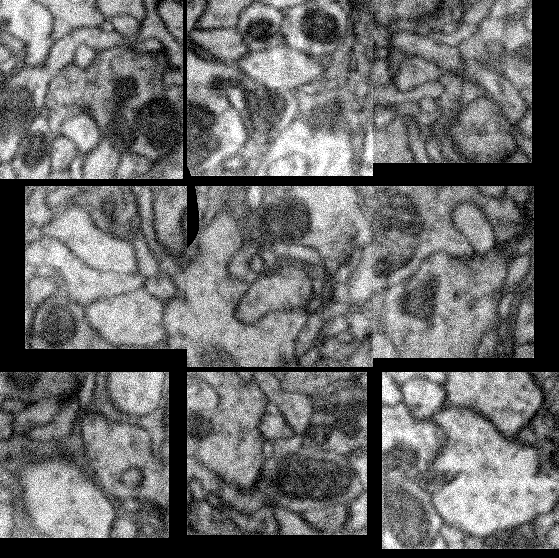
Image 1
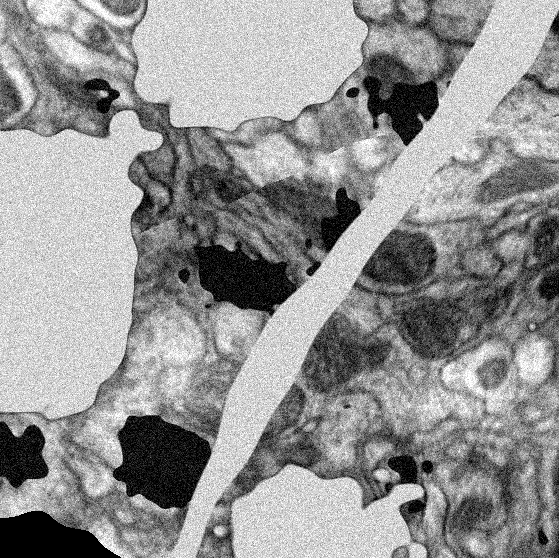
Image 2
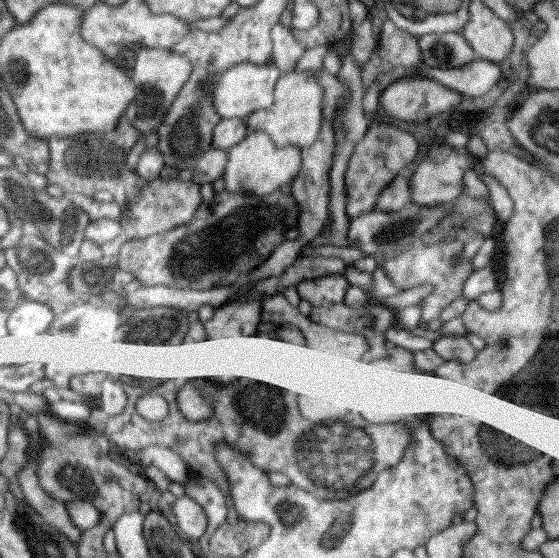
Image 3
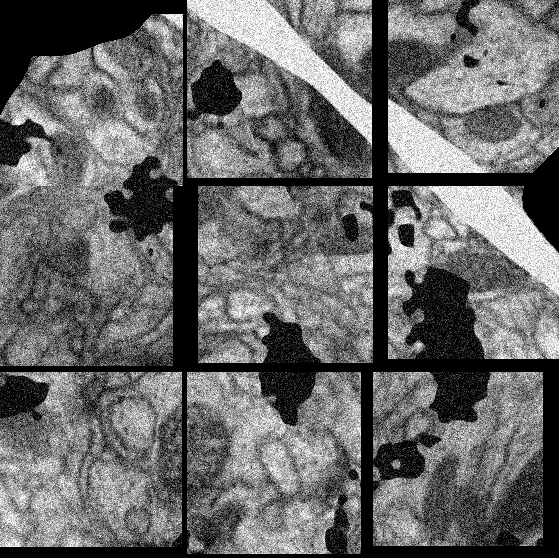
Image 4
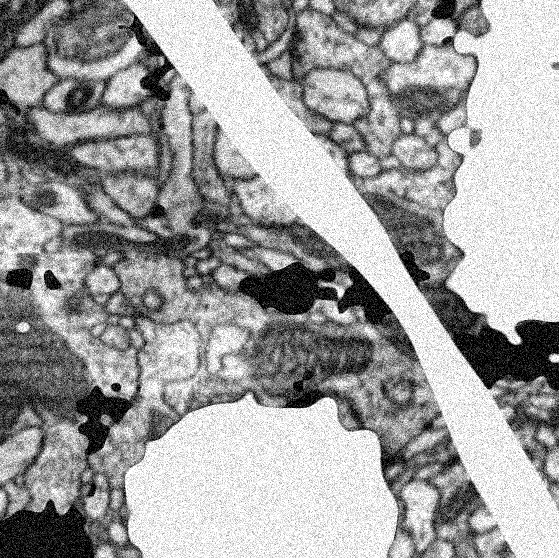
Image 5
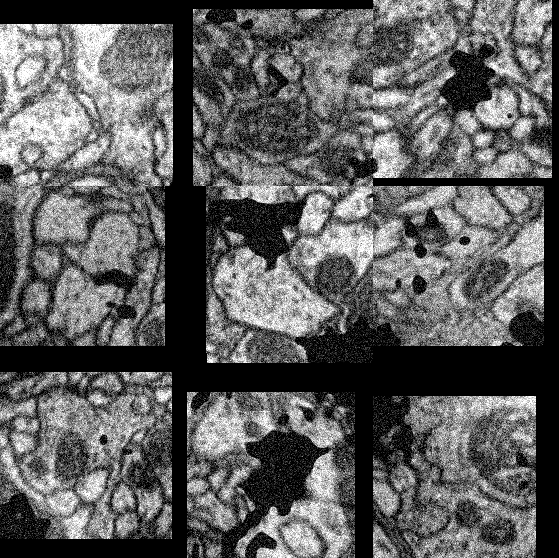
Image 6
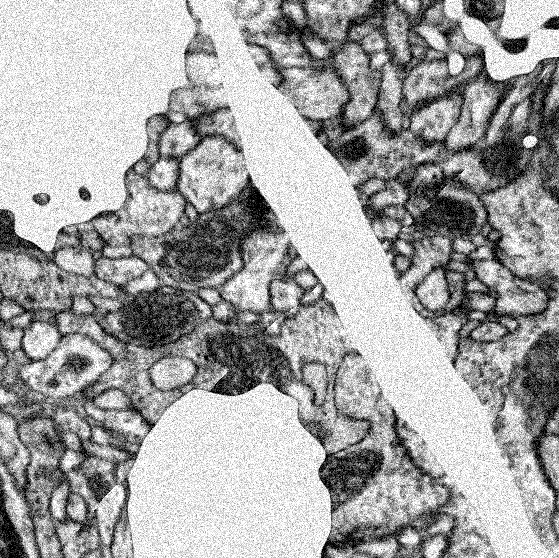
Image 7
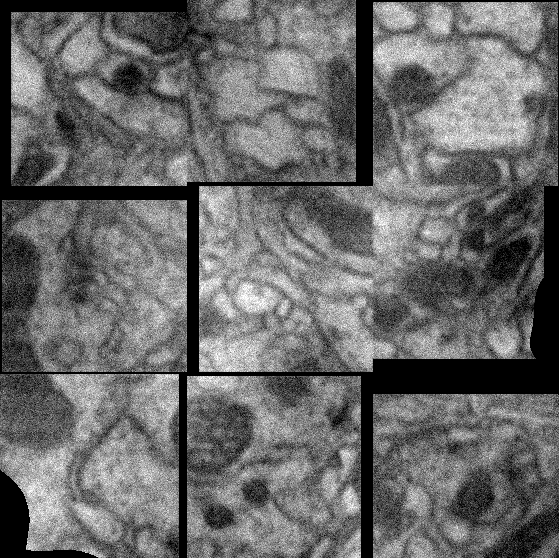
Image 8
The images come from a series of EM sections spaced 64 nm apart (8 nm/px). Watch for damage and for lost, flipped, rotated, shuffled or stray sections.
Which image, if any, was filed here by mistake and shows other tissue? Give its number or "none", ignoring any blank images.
none

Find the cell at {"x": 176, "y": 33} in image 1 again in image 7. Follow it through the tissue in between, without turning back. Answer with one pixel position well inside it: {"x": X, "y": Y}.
{"x": 38, "y": 337}

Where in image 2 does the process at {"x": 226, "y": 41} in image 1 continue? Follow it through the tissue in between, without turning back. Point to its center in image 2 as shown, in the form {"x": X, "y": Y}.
{"x": 73, "y": 53}

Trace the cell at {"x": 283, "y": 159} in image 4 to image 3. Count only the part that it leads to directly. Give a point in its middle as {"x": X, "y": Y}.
{"x": 208, "y": 168}

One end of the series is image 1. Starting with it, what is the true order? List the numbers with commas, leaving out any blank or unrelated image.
1, 4, 6, 8, 3, 2, 5, 7

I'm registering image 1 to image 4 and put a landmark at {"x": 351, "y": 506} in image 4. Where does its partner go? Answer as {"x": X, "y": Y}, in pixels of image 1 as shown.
{"x": 4, "y": 70}

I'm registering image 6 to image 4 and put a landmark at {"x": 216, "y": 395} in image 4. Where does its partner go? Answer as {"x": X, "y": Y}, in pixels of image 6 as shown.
{"x": 486, "y": 401}

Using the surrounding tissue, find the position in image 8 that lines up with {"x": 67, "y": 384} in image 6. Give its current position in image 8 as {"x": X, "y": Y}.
{"x": 486, "y": 417}

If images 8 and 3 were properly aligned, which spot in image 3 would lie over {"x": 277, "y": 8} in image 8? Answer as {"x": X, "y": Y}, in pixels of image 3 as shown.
{"x": 267, "y": 22}

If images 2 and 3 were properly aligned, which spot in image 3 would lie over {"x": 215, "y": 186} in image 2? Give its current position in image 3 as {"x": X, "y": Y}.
{"x": 303, "y": 206}

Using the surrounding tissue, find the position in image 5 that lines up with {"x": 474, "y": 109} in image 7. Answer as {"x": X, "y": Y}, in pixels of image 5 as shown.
{"x": 89, "y": 189}

